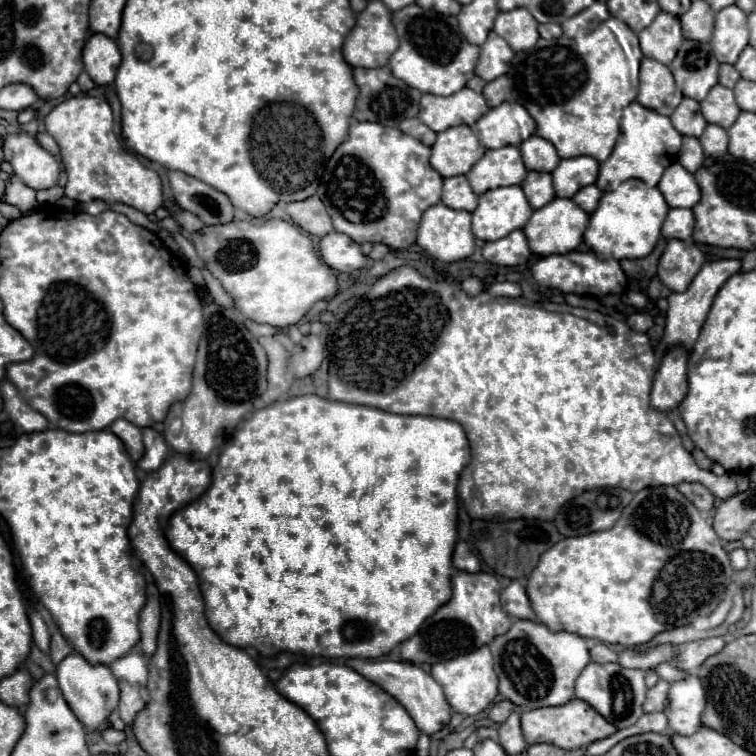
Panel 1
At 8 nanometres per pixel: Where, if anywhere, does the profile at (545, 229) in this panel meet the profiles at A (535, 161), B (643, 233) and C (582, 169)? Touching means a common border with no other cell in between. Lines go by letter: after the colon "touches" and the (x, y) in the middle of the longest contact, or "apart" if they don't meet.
A: apart
B: touches (585, 227)
C: touches (563, 197)

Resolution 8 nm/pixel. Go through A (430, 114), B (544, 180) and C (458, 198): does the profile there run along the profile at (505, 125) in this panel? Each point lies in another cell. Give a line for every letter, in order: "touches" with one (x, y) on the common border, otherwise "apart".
A: touches (481, 117)
B: apart
C: apart

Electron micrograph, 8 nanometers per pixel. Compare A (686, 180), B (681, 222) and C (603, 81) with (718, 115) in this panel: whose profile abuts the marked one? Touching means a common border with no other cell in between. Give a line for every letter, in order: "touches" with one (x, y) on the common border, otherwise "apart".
A: apart
B: apart
C: apart

